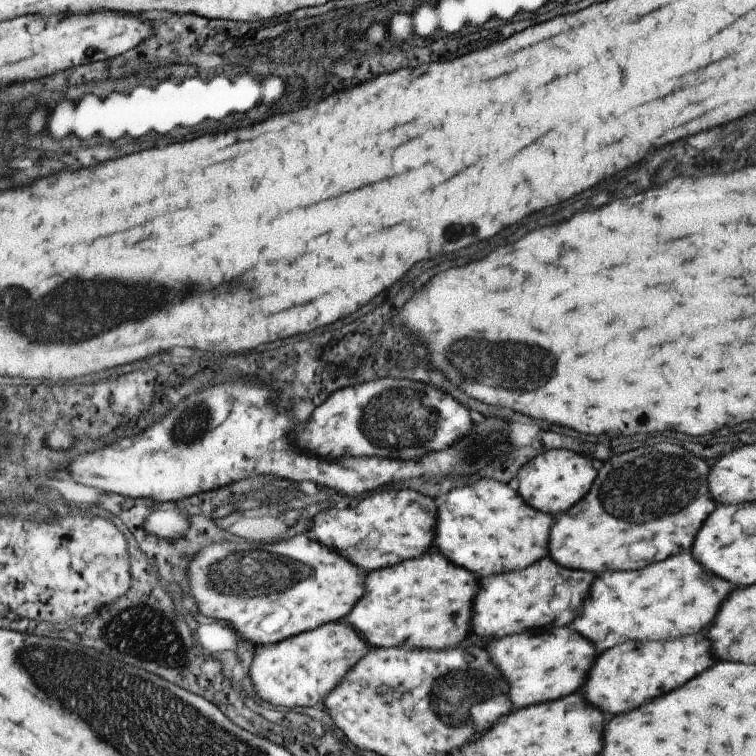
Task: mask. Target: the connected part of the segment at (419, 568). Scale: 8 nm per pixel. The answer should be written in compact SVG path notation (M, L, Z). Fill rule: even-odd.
M440 552L368 572L365 593L345 620L371 647L454 648L468 636L468 616L480 586L472 572L446 560Z

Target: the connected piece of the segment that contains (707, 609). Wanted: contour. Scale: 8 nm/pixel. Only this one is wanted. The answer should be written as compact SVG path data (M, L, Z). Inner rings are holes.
M684 550L664 562L646 566L638 572L610 572L610 570L604 572L594 582L590 598L588 602L584 602L582 614L570 624L570 628L576 630L578 634L584 634L584 638L588 638L590 642L596 642L596 646L600 646L600 652L626 640L646 642L646 640L682 638L682 636L704 630L706 626L710 626L710 620L714 622L722 600L728 598L736 586L732 586L730 582L724 582L722 578L714 574L708 574L696 560L692 562L692 558L694 558L692 552Z

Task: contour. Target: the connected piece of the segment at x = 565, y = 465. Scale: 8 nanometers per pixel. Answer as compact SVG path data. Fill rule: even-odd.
M551 449L547 452L548 454L543 452L533 458L518 471L518 492L530 506L536 506L536 510L558 514L570 510L578 500L588 494L598 472L588 456L576 454L572 450Z

